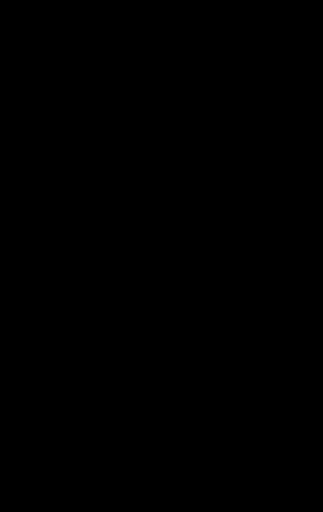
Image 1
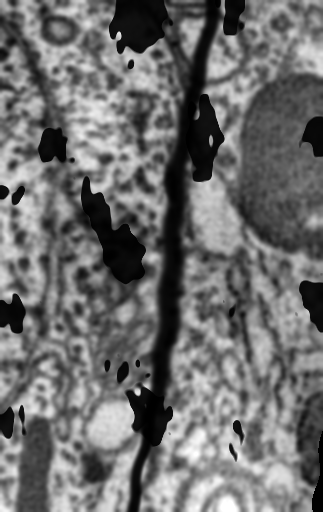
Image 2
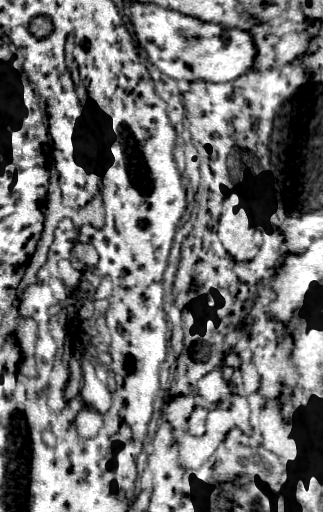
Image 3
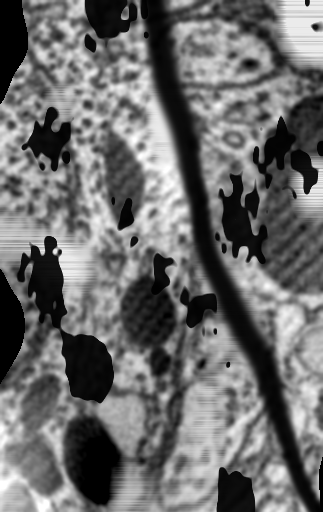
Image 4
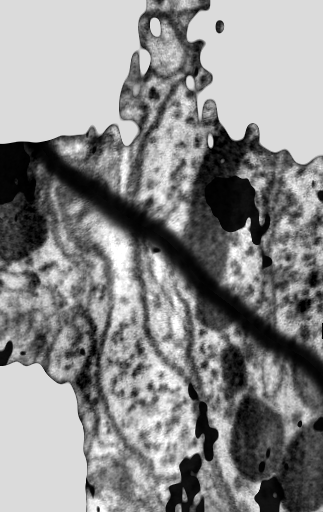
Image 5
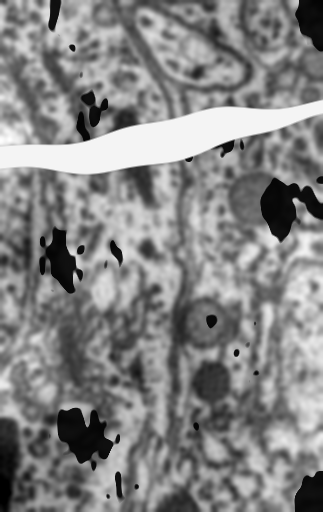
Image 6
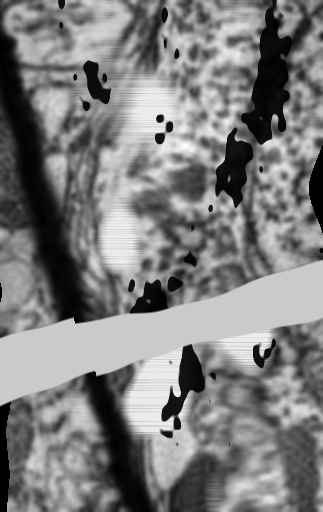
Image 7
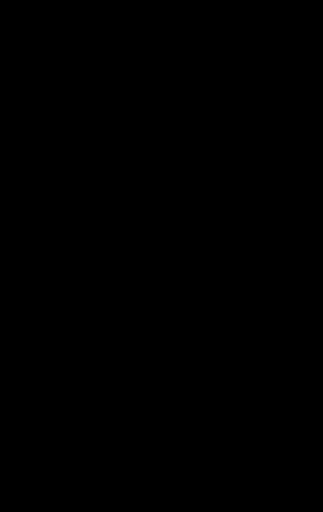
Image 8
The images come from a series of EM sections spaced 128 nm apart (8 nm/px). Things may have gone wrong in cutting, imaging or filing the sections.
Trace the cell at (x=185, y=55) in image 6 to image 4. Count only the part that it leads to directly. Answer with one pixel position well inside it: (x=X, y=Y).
(x=210, y=52)

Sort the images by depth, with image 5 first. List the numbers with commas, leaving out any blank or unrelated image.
5, 4, 7, 2, 3, 6

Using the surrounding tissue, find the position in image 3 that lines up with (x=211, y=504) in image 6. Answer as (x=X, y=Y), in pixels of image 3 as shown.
(x=205, y=467)

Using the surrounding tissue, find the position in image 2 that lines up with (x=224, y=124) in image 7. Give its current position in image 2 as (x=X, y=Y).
(x=99, y=134)

